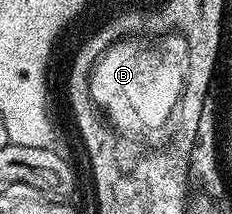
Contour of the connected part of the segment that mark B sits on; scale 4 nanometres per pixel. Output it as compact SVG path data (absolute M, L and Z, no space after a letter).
M178 33L170 34L161 36L156 43L138 43L138 38L135 37L119 40L99 57L91 71L89 89L92 101L100 112L109 110L117 123L135 130L163 122L164 116L175 101L175 96L180 96L183 92L183 78L187 72L185 41Z

